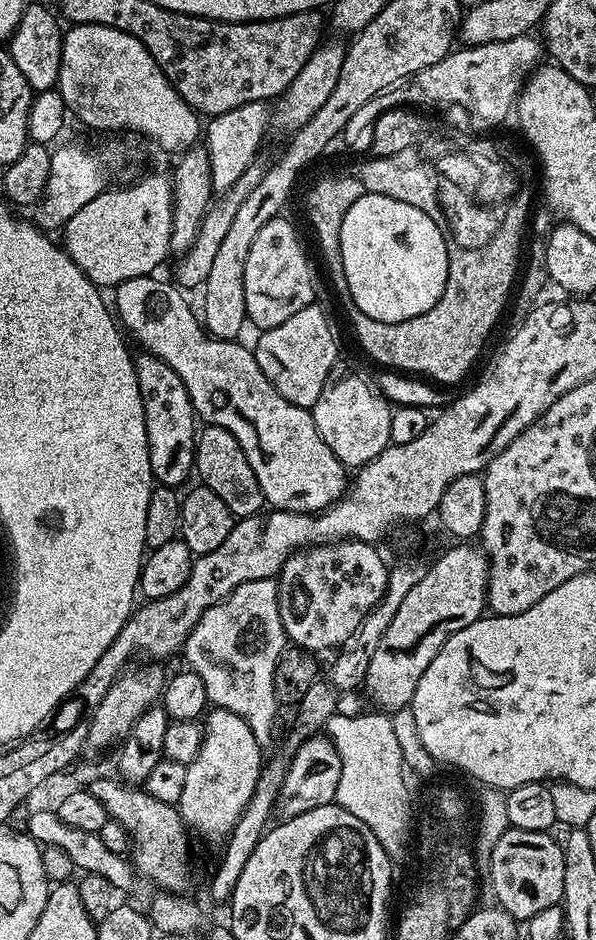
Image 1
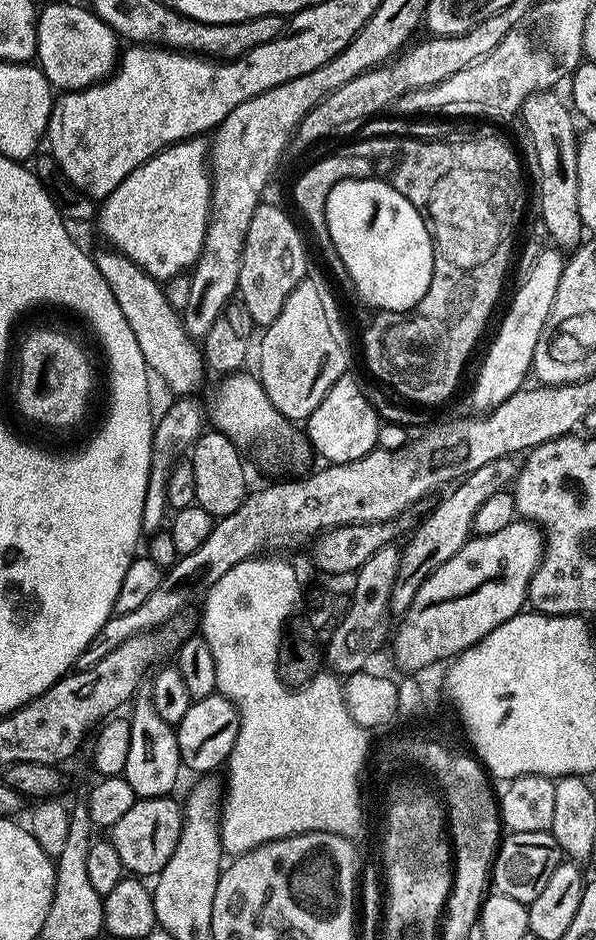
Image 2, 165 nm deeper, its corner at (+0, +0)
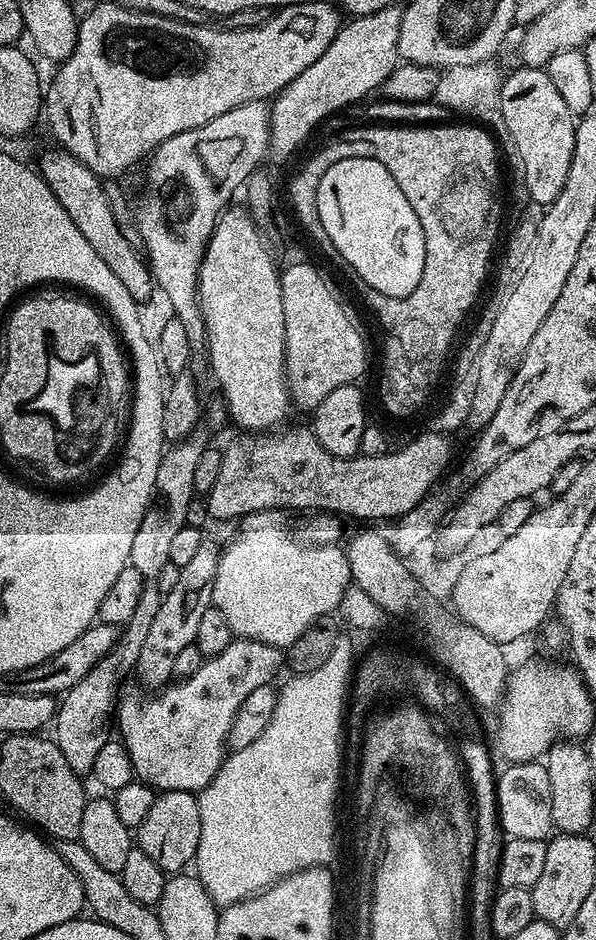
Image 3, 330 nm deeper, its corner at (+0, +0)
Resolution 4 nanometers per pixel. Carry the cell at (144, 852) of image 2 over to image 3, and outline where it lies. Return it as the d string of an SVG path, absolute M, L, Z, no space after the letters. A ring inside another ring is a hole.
M174 790L173 792L160 792L155 802L150 806L150 814L142 818L139 828L135 829L134 840L140 849L158 866L165 874L180 874L184 868L193 863L196 851L202 838L202 818L200 817L200 801L191 792Z

